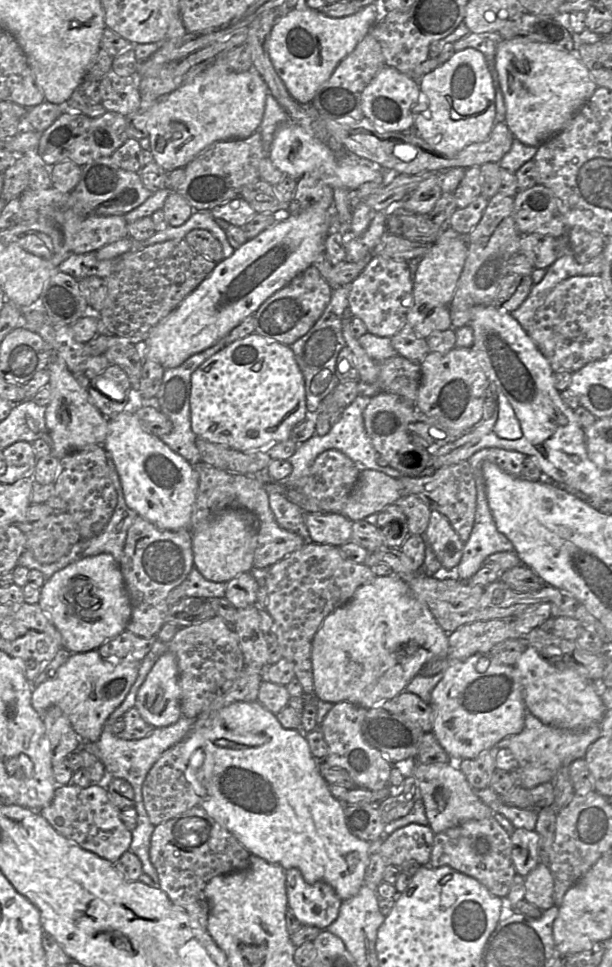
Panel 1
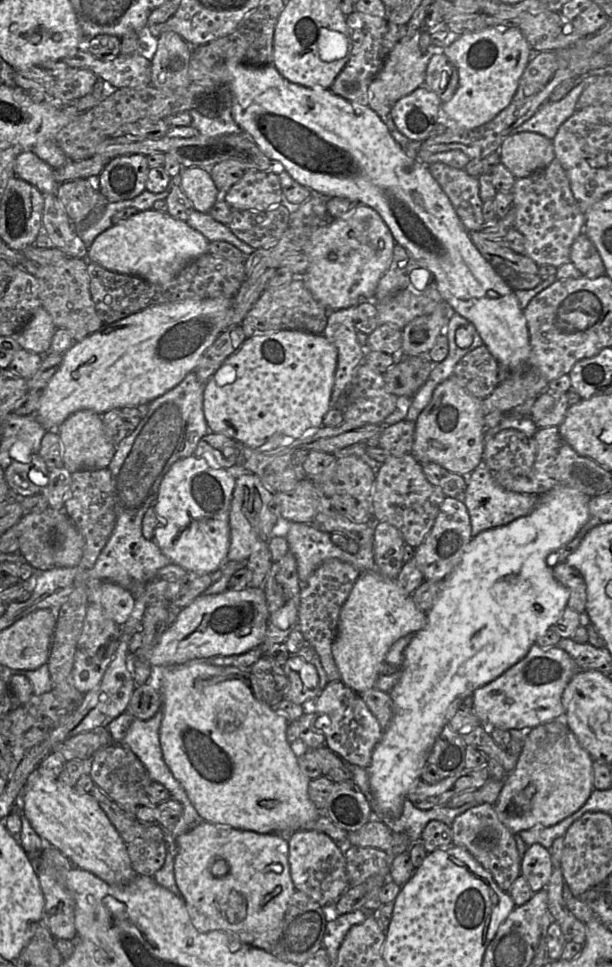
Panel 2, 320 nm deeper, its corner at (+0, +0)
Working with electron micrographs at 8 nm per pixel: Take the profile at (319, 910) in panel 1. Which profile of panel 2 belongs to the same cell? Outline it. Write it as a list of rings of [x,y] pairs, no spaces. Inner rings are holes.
[[[299,830],[288,837],[291,879],[295,890],[301,891],[320,906],[334,905],[348,886],[343,850],[329,836],[315,830]]]

